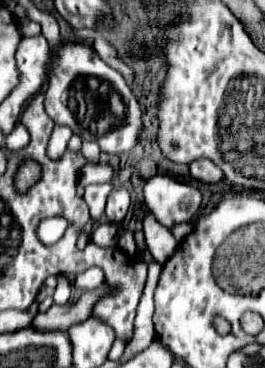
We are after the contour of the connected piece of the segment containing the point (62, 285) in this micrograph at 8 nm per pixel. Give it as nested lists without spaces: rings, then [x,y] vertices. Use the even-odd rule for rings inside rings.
[[[60,275],[58,287],[56,287],[56,291],[54,291],[54,303],[58,303],[58,305],[64,305],[64,303],[68,303],[68,299],[70,299],[70,293],[72,293],[72,287],[70,287],[68,279],[66,279],[64,275]]]

